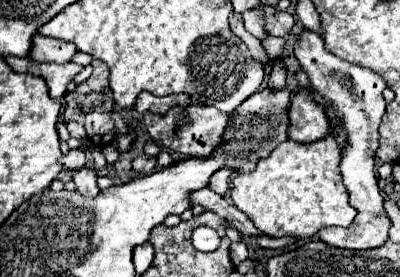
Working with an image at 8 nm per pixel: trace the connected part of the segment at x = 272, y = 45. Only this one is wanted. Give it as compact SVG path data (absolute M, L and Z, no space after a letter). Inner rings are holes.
M266 38L262 44L264 44L264 50L266 50L268 58L270 58L270 60L274 60L276 56L282 56L286 40L284 40L284 38Z

